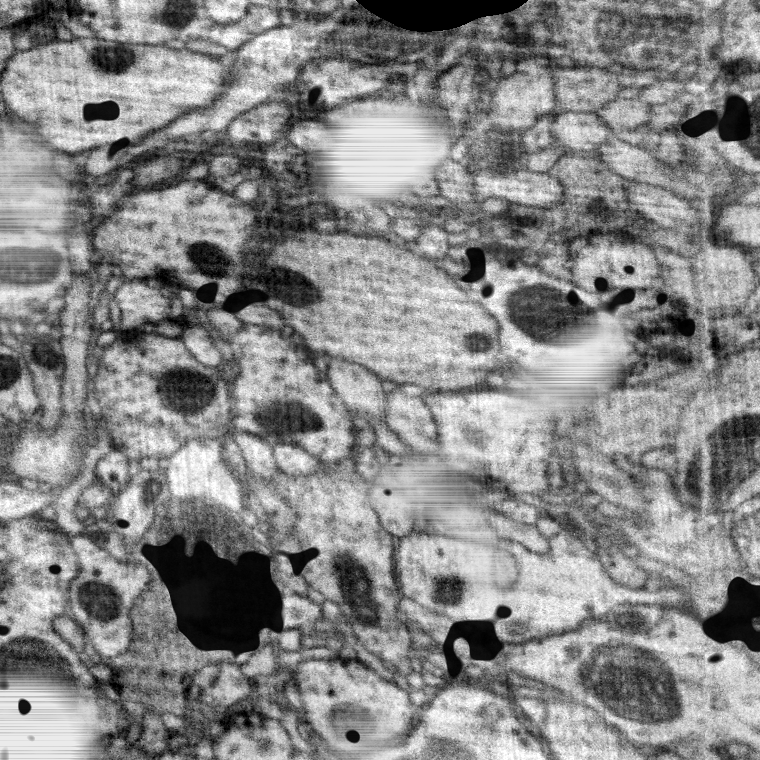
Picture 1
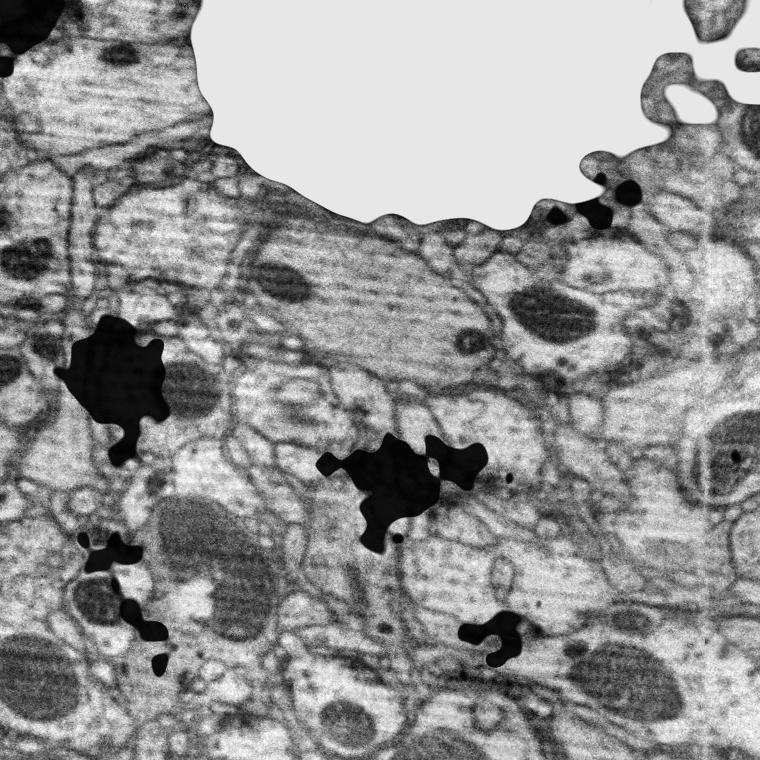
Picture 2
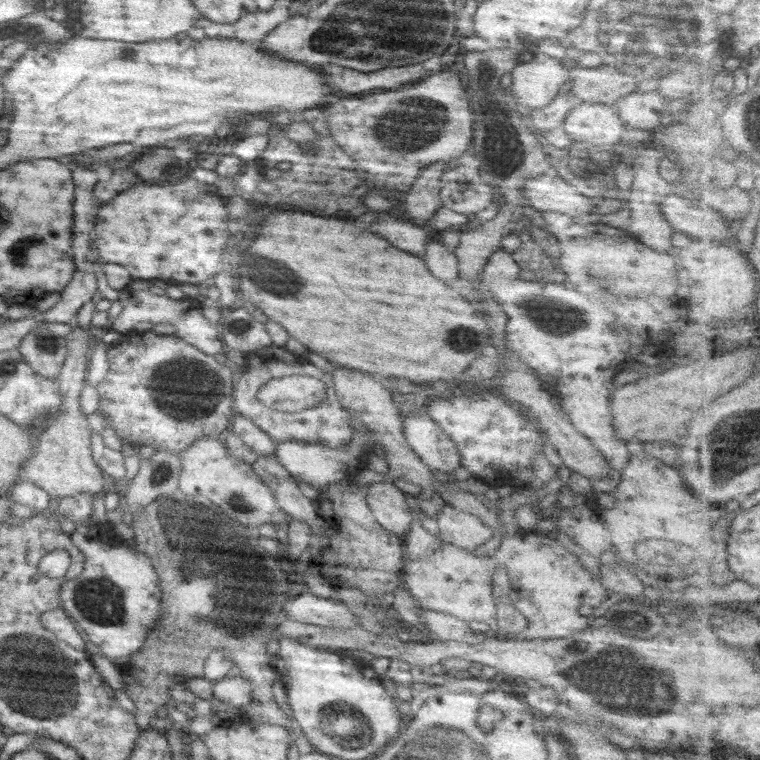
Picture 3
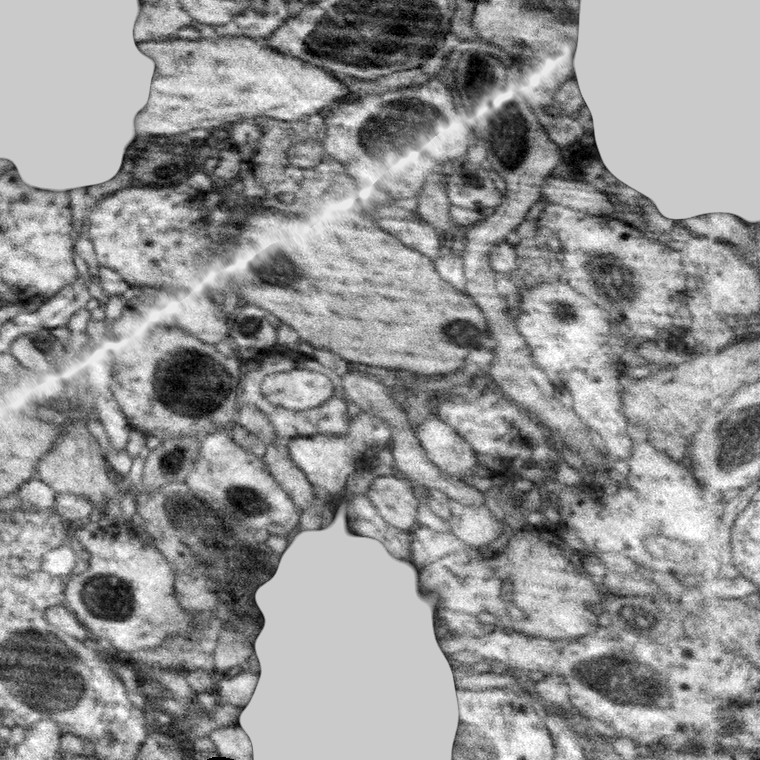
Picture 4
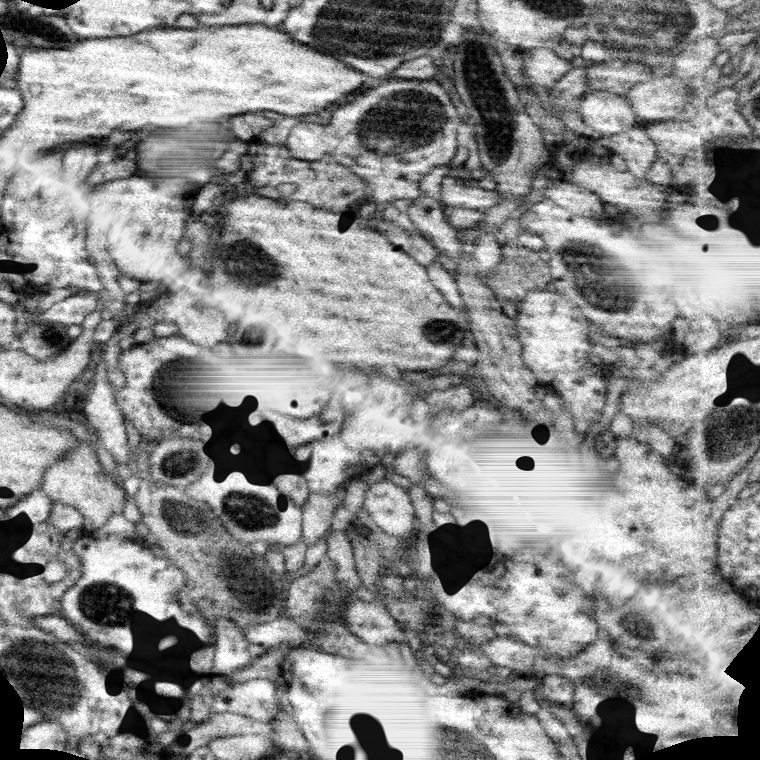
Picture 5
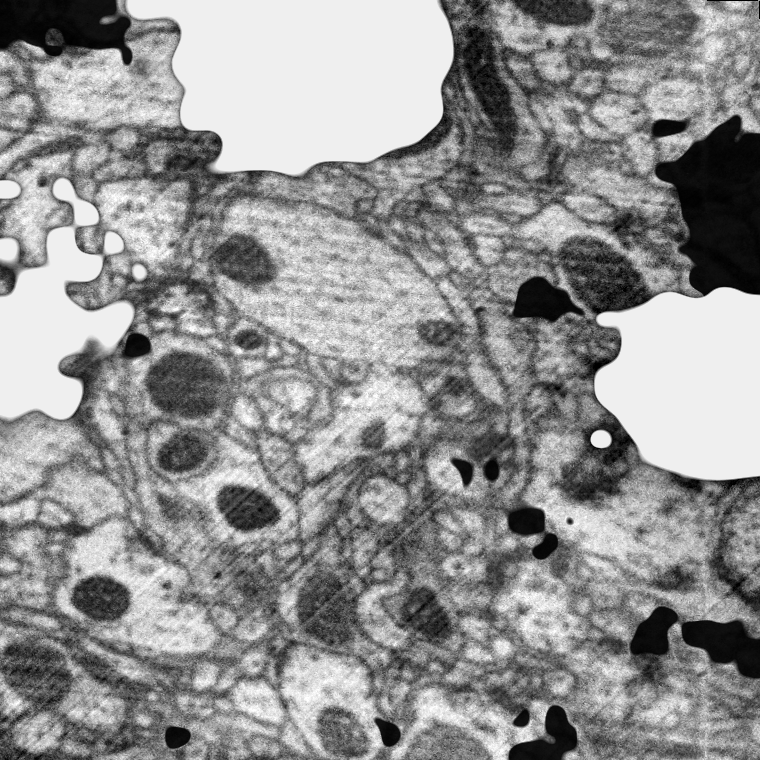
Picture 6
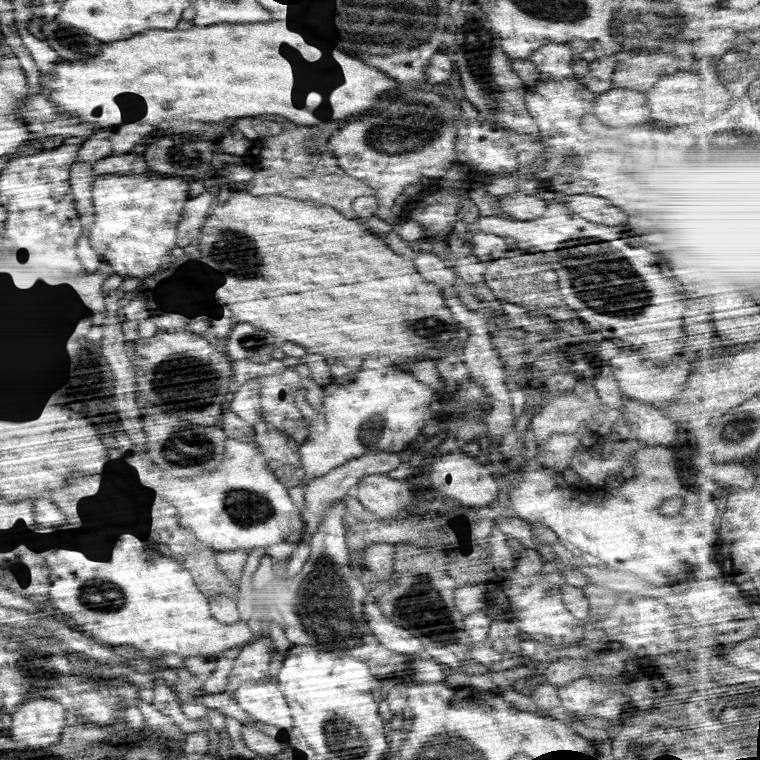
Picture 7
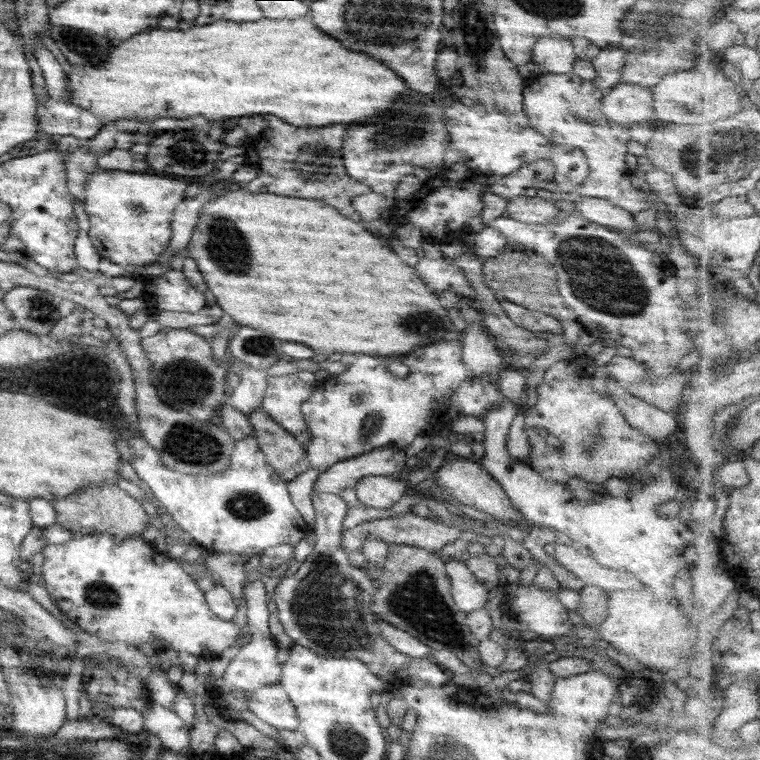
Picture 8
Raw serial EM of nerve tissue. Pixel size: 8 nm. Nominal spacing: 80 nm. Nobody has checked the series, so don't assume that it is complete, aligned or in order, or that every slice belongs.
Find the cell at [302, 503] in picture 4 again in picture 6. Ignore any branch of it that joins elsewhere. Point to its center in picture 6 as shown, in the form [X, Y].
[277, 454]

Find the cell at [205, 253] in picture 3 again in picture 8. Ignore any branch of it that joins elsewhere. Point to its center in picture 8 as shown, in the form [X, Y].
[129, 214]

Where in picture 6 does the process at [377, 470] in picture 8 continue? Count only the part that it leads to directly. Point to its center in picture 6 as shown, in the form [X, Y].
[317, 503]

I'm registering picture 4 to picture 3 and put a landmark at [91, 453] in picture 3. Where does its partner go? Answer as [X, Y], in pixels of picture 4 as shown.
[97, 449]

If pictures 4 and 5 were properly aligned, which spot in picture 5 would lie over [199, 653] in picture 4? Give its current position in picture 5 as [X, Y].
[198, 661]

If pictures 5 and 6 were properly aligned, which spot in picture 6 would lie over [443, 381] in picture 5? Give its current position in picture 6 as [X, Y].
[448, 385]

